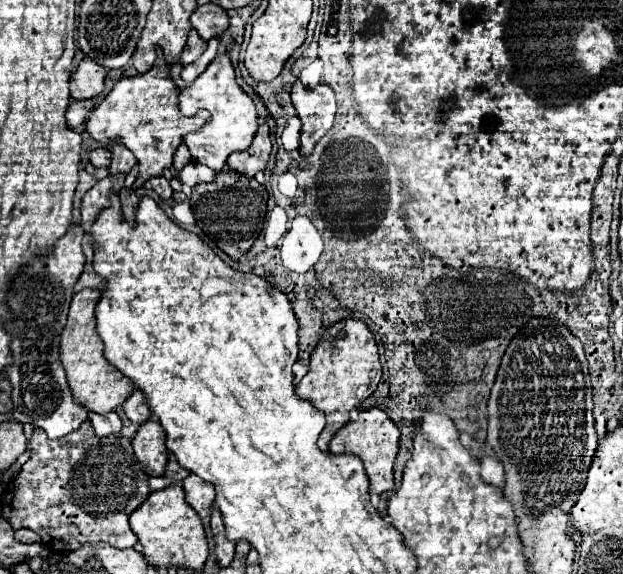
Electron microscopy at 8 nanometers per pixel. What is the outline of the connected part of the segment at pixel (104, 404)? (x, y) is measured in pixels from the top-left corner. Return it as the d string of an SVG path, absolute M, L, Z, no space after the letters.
M81 289L73 295L69 319L61 337L61 361L67 379L71 381L73 397L89 411L109 413L115 407L123 405L123 401L133 393L133 381L103 357L103 341L95 329L95 307L99 299L101 289Z

